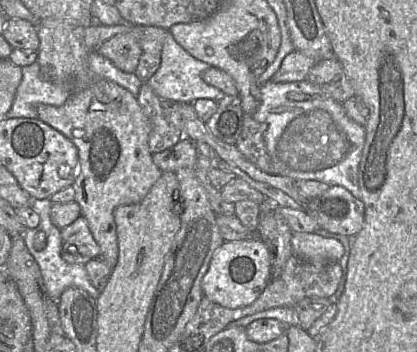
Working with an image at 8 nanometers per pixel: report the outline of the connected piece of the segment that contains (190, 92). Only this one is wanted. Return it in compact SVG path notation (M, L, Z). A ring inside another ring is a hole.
M168 30L162 50L161 66L147 83L157 96L165 100L189 104L193 104L198 99L218 102L225 94L220 89L207 84L202 78L203 73L210 67L209 64L190 55Z

